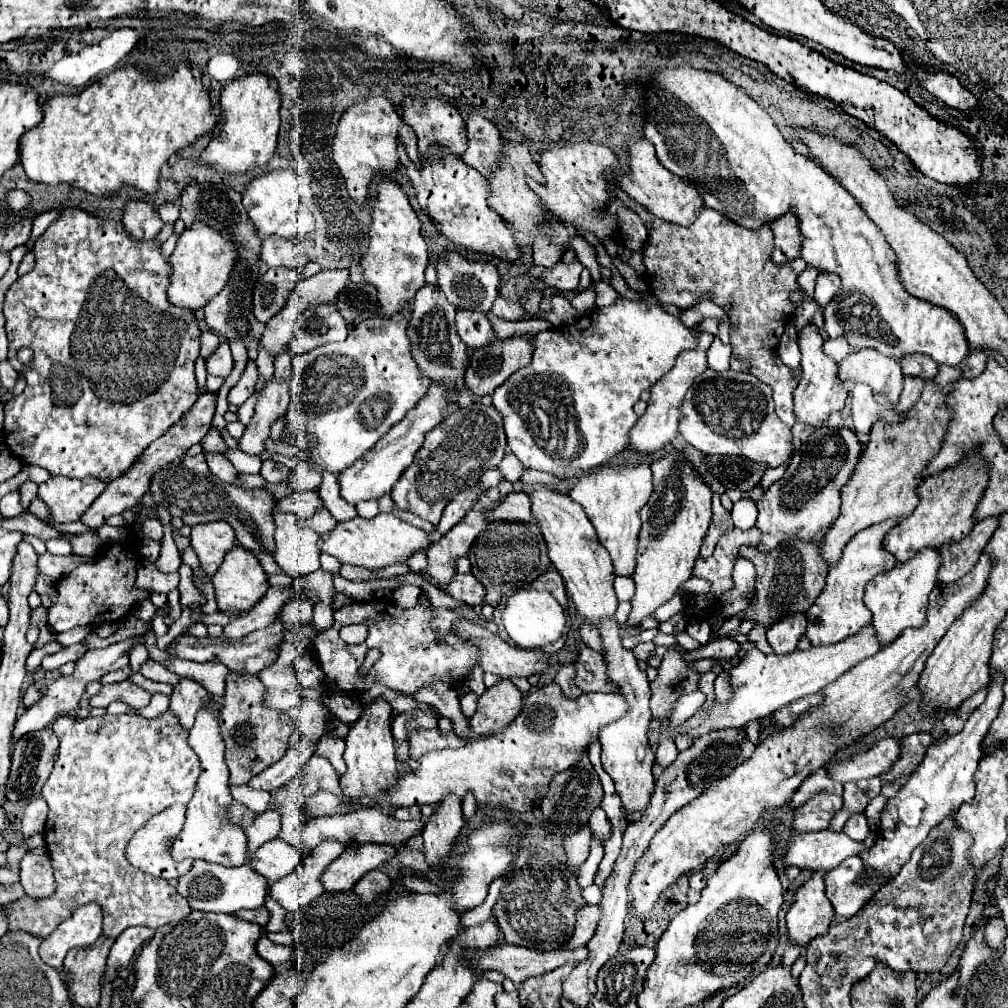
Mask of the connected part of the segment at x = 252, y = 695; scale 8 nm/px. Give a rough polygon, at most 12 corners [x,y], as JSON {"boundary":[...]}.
{"boundary":[[229,671],[219,725],[231,785],[279,761],[289,713]]}

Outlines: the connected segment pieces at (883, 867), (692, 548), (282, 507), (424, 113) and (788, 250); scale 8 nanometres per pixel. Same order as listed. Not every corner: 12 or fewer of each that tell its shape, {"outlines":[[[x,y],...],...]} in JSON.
{"outlines":[[[1001,679],[955,735],[931,743],[881,813],[863,861],[895,877],[975,795]],[[673,451],[641,509],[637,627],[691,577],[711,487]],[[317,491],[291,493],[275,511],[291,511],[305,521],[325,501]],[[405,97],[401,119],[421,155],[441,143],[467,149],[465,121],[443,99]],[[793,213],[771,223],[785,259],[799,257],[801,229]]]}

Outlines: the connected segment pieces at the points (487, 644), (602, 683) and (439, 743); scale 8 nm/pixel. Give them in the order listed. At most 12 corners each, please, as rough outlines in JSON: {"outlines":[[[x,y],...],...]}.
{"outlines":[[[455,621],[483,671],[499,677],[543,673],[549,655],[505,643],[483,625]],[[579,645],[575,683],[581,691],[615,691],[605,659]],[[439,727],[409,731],[409,751],[419,759],[435,749],[465,743]]]}

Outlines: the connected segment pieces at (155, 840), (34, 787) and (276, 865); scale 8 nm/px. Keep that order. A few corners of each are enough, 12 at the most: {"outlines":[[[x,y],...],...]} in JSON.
{"outlines":[[[187,805],[151,817],[127,845],[129,863],[163,879],[185,875],[171,841],[181,833]],[[51,727],[15,743],[9,801],[31,799],[53,769],[59,741]],[[283,839],[261,845],[251,867],[269,883],[295,871],[301,853]]]}

